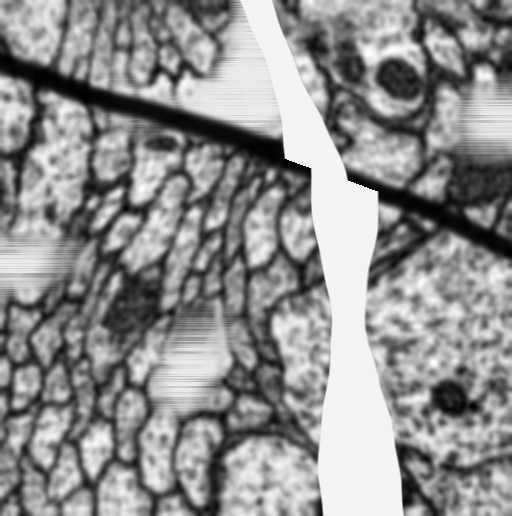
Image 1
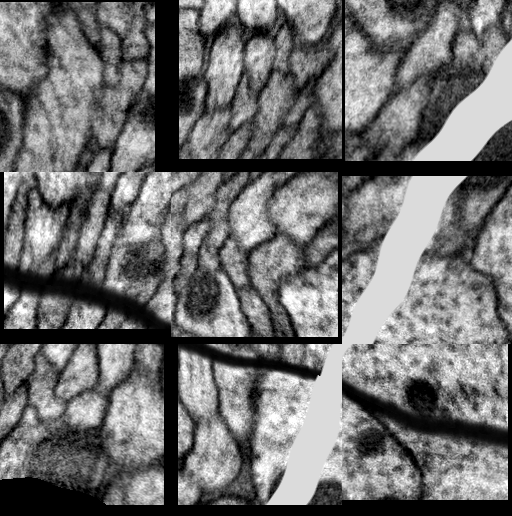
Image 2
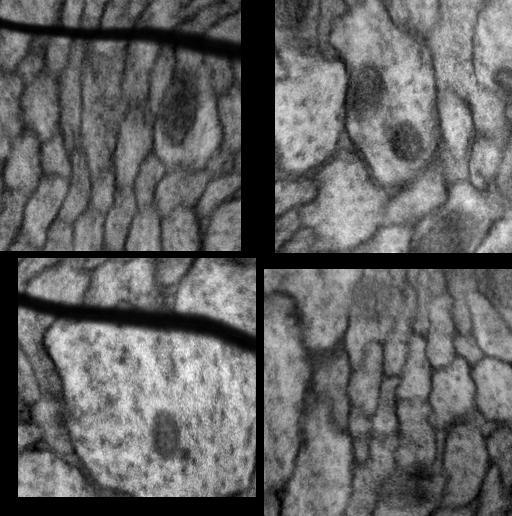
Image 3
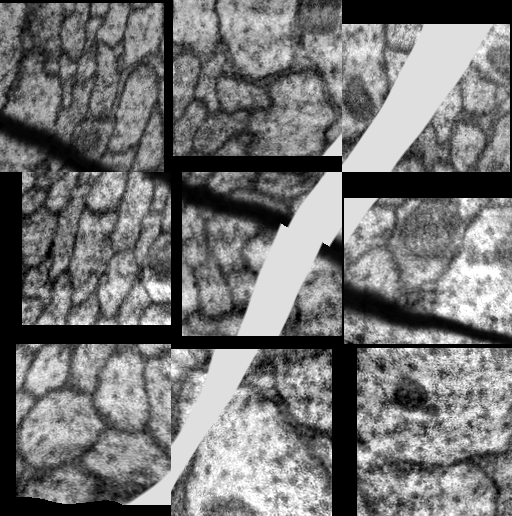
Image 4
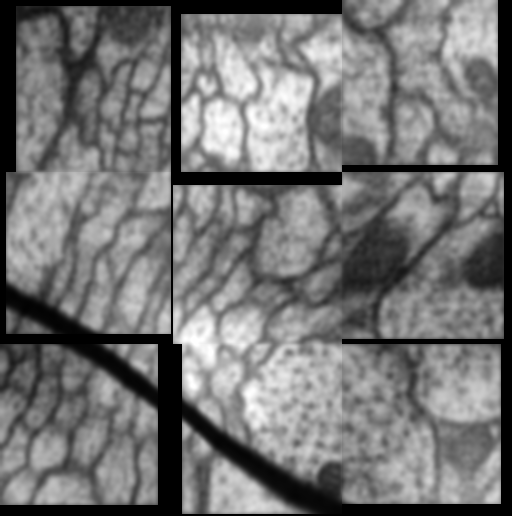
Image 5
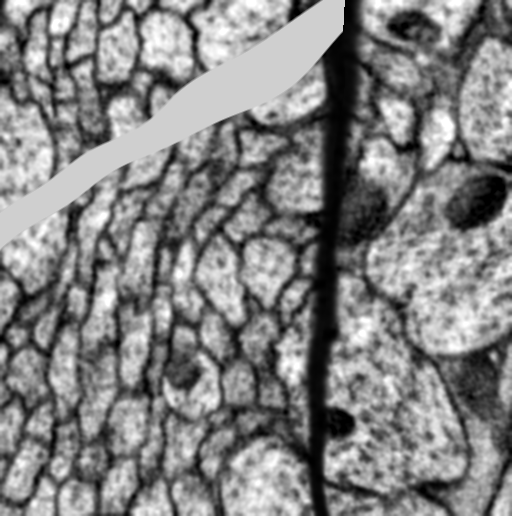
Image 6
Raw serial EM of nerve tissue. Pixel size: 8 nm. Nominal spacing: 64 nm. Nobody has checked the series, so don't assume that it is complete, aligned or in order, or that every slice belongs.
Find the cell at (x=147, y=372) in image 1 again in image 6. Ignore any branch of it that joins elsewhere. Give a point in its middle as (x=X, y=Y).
(x=126, y=433)

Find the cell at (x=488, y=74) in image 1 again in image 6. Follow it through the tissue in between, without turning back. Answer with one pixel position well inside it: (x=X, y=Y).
(x=401, y=116)

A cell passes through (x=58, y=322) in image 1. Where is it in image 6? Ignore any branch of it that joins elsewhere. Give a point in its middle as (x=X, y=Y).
(x=27, y=368)

